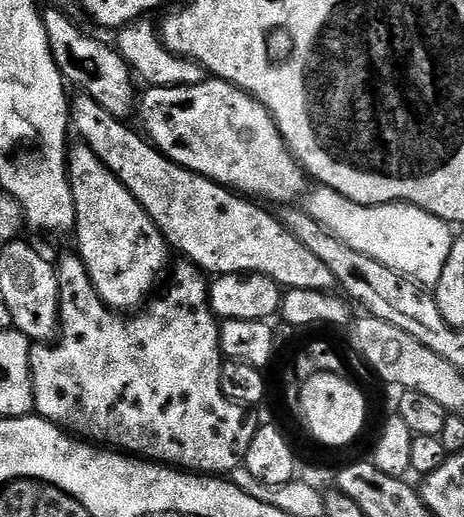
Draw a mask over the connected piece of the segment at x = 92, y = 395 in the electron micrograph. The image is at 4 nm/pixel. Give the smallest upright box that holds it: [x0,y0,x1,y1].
[30,254,245,477]

